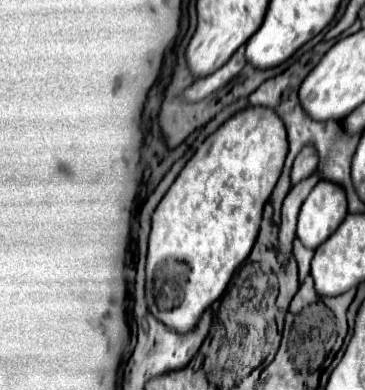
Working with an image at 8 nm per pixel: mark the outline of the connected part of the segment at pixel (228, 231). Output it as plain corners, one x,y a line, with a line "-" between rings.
246,107
220,125
196,149
194,157
184,165
168,193
152,215
150,245
146,257
146,301
148,311
176,333
194,329
202,313
226,291
232,275
248,259
256,241
262,207
268,201
288,153
286,131
280,117
268,107

